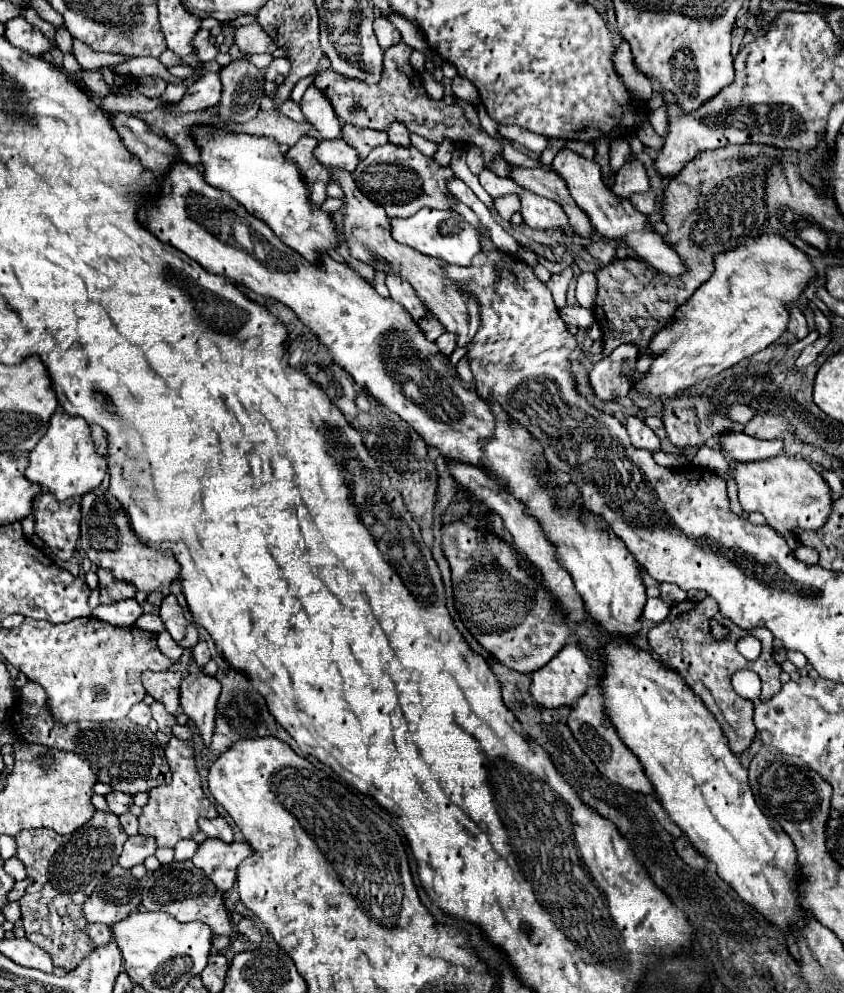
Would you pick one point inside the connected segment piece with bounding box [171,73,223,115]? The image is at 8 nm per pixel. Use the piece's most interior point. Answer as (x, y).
(206, 92)

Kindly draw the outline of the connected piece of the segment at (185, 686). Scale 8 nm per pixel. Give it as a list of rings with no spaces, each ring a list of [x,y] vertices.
[[[191,673],[181,681],[181,709],[195,723],[205,747],[215,733],[215,705],[221,693],[219,681],[205,673]]]

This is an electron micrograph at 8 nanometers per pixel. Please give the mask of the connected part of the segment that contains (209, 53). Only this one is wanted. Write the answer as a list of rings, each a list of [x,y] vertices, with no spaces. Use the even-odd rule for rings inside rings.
[[[201,29],[197,33],[197,39],[195,39],[195,47],[197,47],[197,59],[207,63],[207,61],[213,61],[217,55],[219,55],[219,49],[211,43],[211,33],[207,29]]]

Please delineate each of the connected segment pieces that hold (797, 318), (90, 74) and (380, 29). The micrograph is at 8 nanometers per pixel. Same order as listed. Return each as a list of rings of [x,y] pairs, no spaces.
[[[789,305],[789,331],[791,333],[795,333],[799,339],[803,339],[803,337],[807,337],[807,321],[805,321],[805,317],[803,317],[803,313],[795,307],[795,305]]]
[[[97,69],[97,71],[83,71],[83,73],[81,73],[81,79],[83,79],[83,81],[87,83],[87,87],[89,87],[93,93],[97,93],[97,95],[109,95],[109,93],[111,93],[111,89],[109,89],[107,83],[103,81],[99,69]]]
[[[385,17],[375,19],[373,25],[375,25],[375,35],[377,35],[379,45],[383,47],[383,51],[387,51],[389,47],[393,47],[393,45],[397,45],[401,41],[401,33]]]

